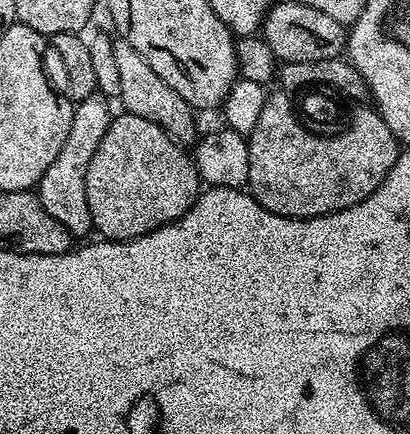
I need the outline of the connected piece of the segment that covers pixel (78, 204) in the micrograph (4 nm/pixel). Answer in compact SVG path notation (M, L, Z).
M98 93L77 100L68 141L64 141L64 149L56 153L56 161L48 165L36 188L37 197L44 209L52 218L60 221L60 225L64 225L71 236L91 234L92 231L92 213L88 213L88 201L84 197L84 177L88 173L88 161L92 161L92 153L96 153L100 141L104 141L104 133L108 133L112 118L109 106L111 104Z

